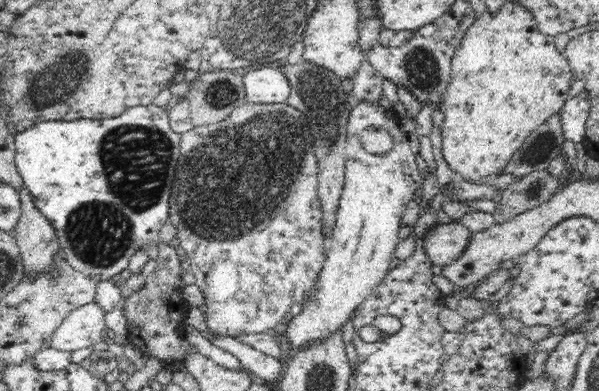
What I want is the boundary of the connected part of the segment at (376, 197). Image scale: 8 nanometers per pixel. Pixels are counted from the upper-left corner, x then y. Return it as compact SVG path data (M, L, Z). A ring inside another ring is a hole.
M360 101L350 108L345 183L336 213L336 224L326 243L324 266L314 288L303 302L302 311L295 317L289 317L281 327L292 355L294 351L324 340L342 328L389 273L389 265L395 258L394 250L401 242L398 230L402 214L412 195L420 191L422 186L423 174L418 171L415 154L408 146L408 134L400 132L399 120L390 122L388 110L381 109L382 105L372 101ZM378 125L390 130L394 136L396 148L386 156L368 154L360 144L360 135Z

